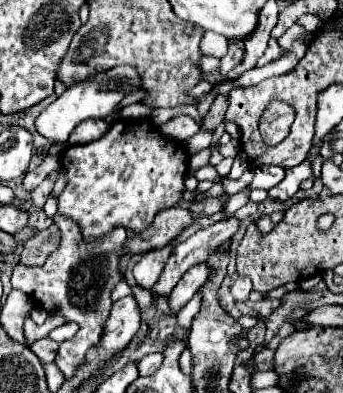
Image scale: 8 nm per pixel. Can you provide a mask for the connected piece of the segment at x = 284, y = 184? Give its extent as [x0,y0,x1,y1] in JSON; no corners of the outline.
[269,146,319,202]

